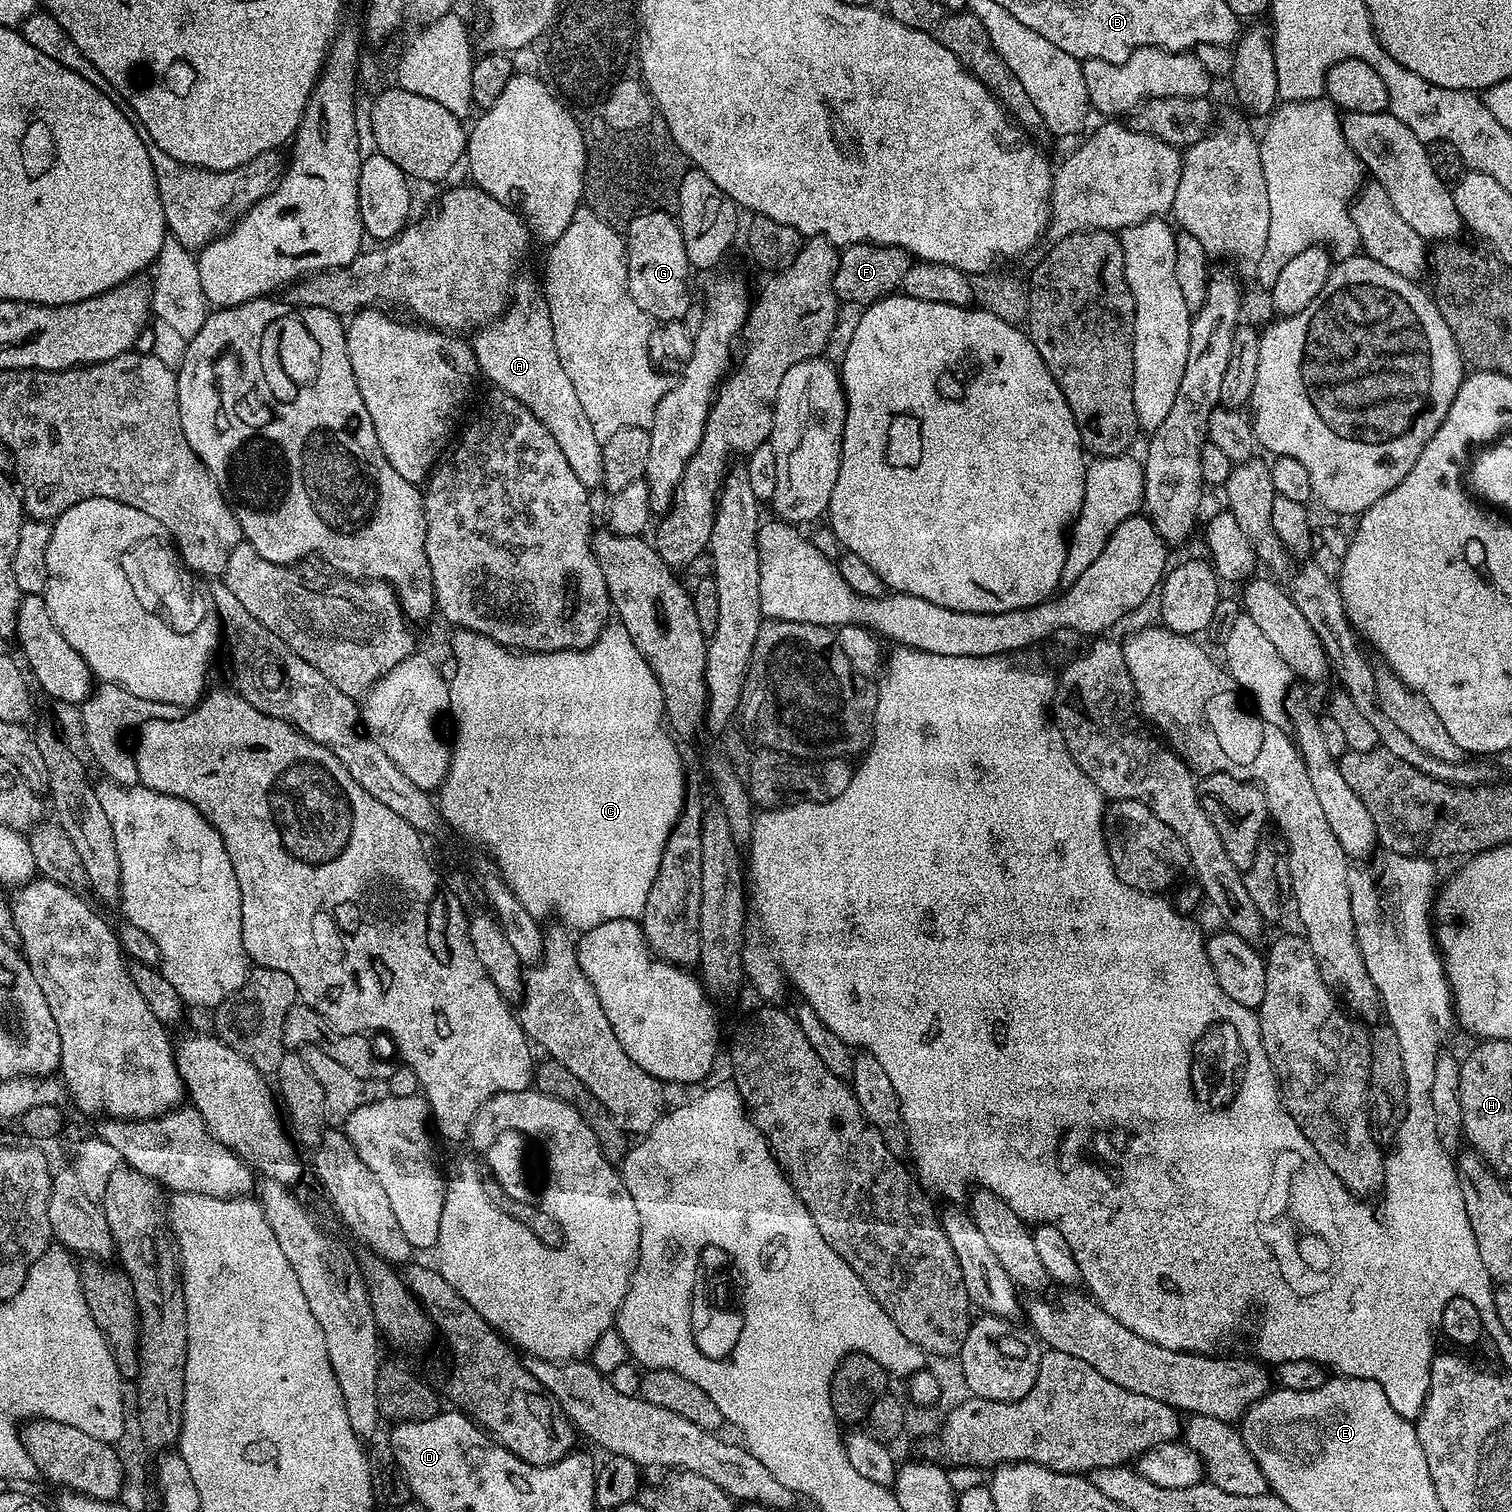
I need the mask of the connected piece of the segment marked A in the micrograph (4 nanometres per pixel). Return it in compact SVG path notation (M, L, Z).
M517 275L512 285L510 303L504 313L491 324L484 325L471 337L472 353L481 377L492 383L493 389L506 393L510 398L518 398L546 430L550 430L550 438L558 442L562 454L566 454L566 462L570 462L570 470L574 470L578 482L582 482L589 490L599 489L604 483L604 445L594 434L594 426L590 418L586 418L586 410L582 410L582 402L578 402L578 394L574 394L574 382L570 382L570 374L562 370L560 355L556 349L554 322L550 322L550 306L544 297L544 290L539 279L532 276Z

